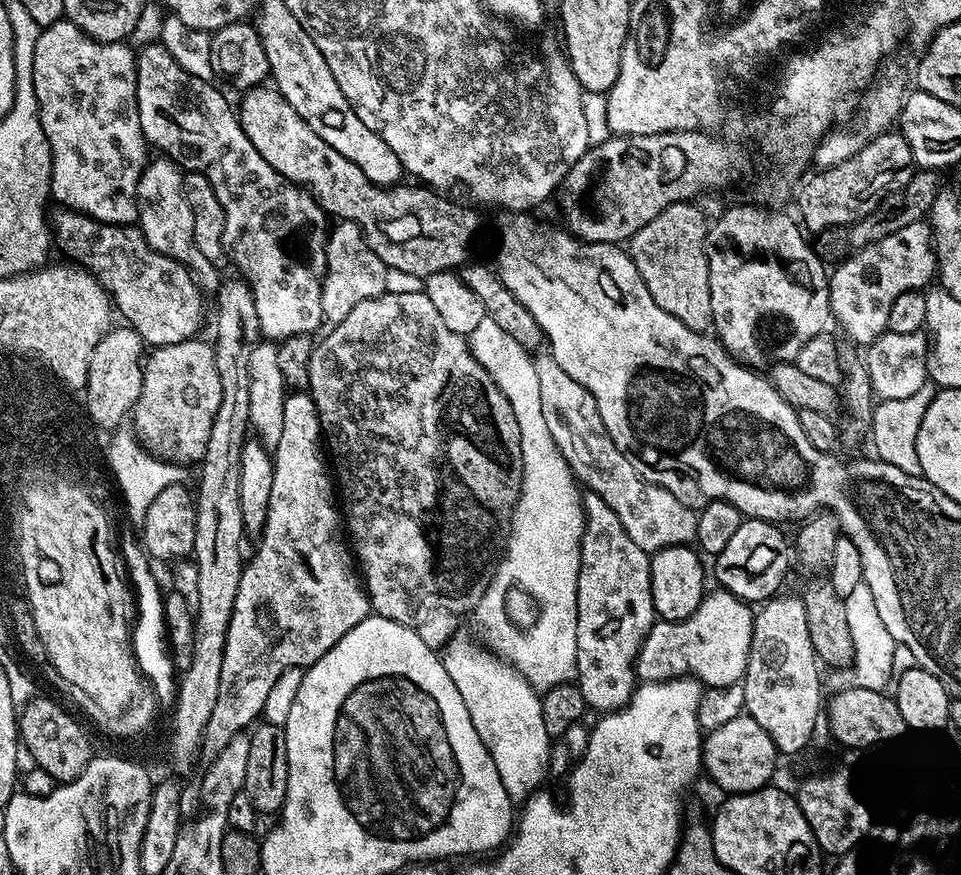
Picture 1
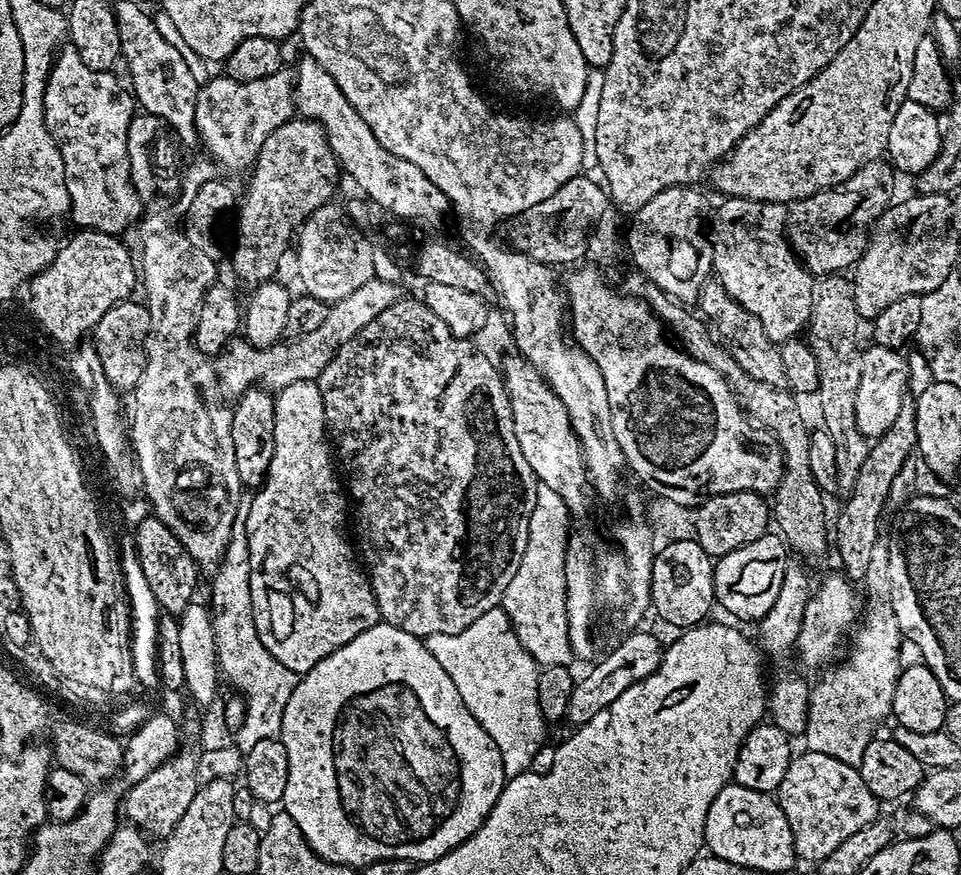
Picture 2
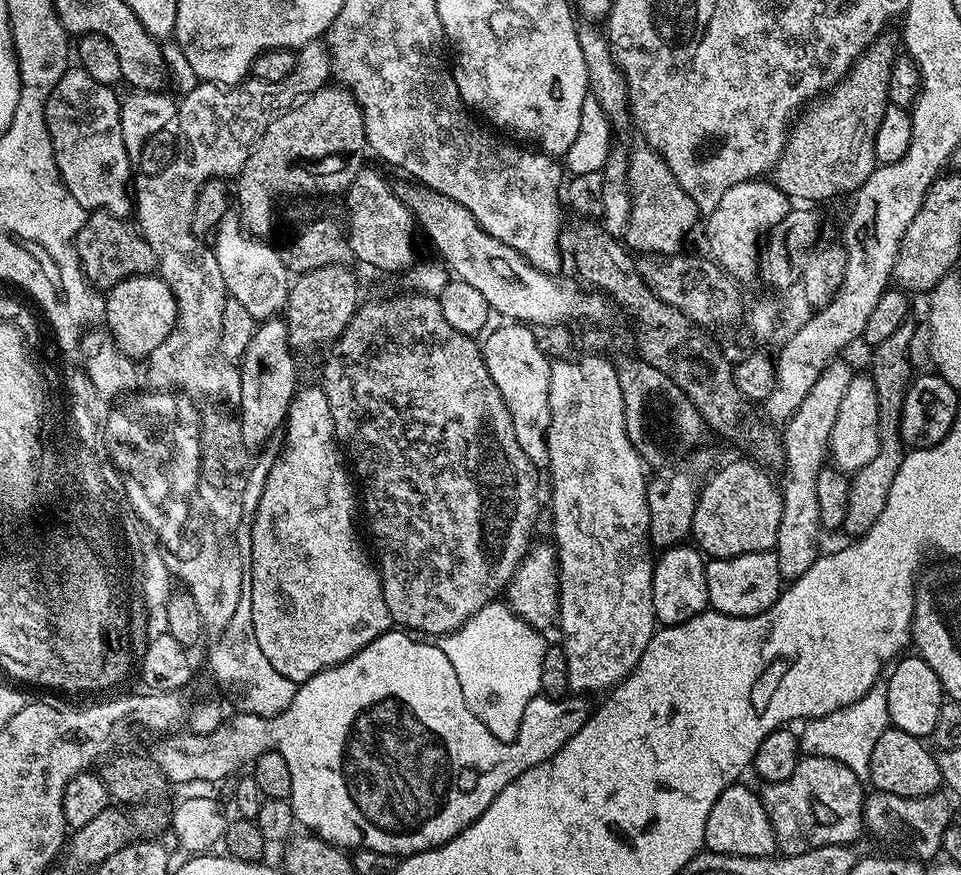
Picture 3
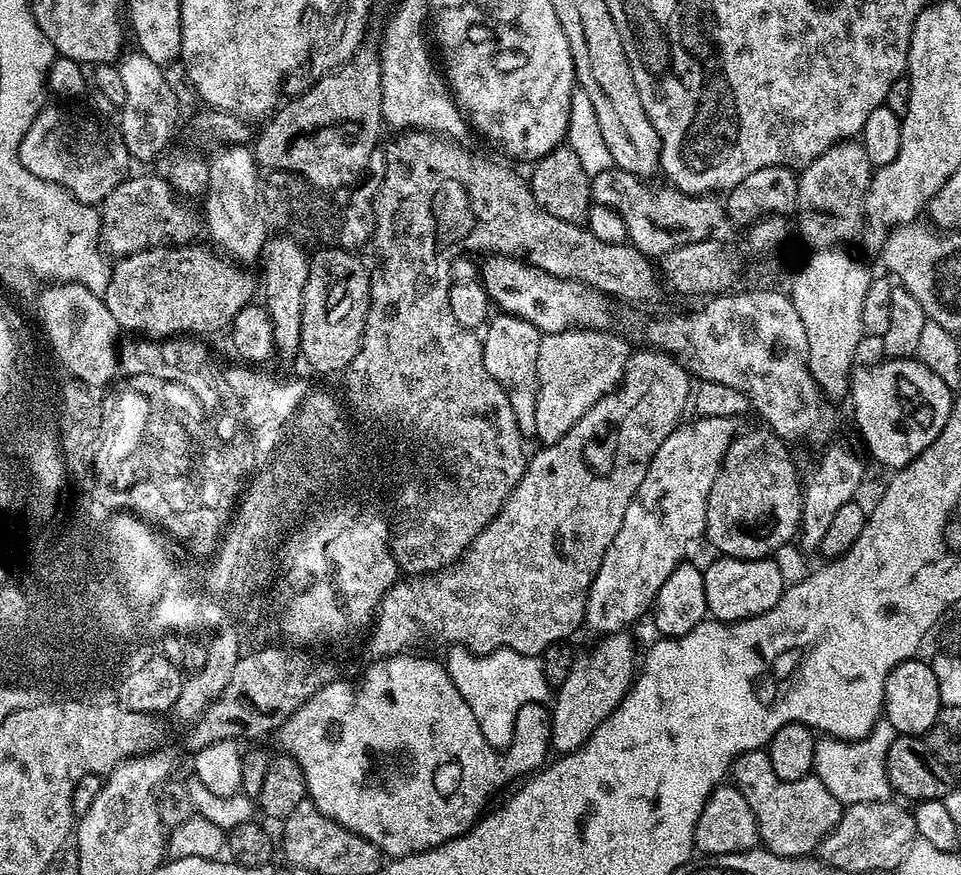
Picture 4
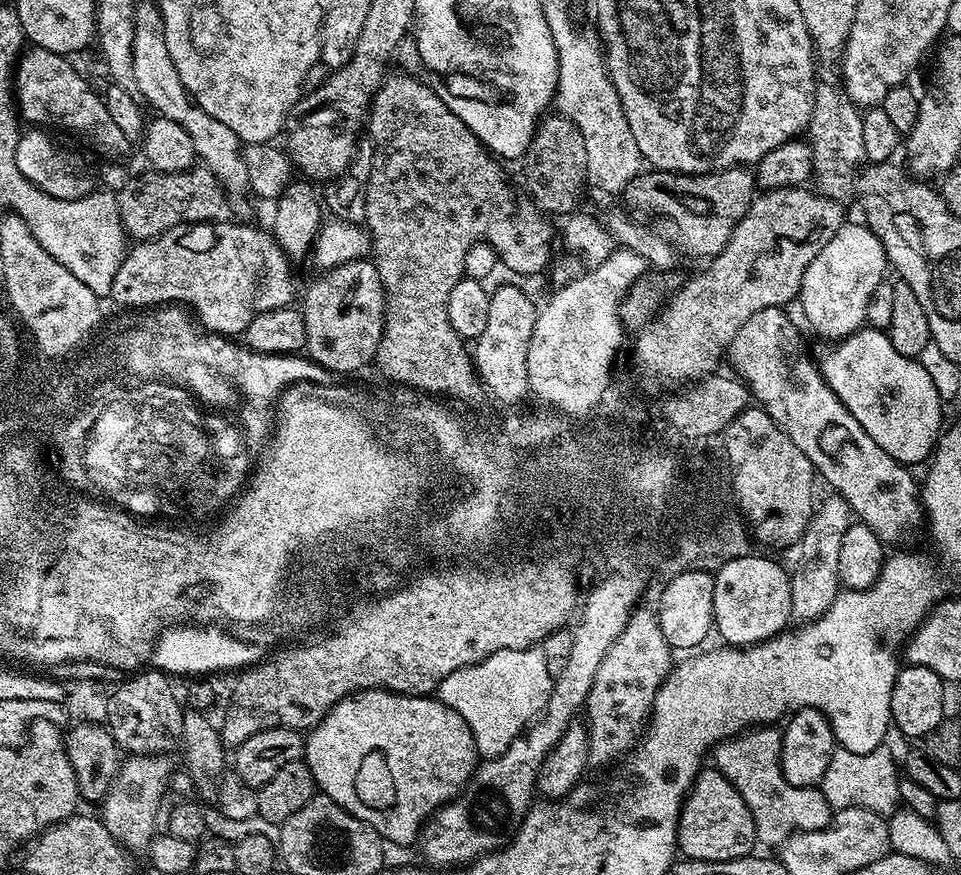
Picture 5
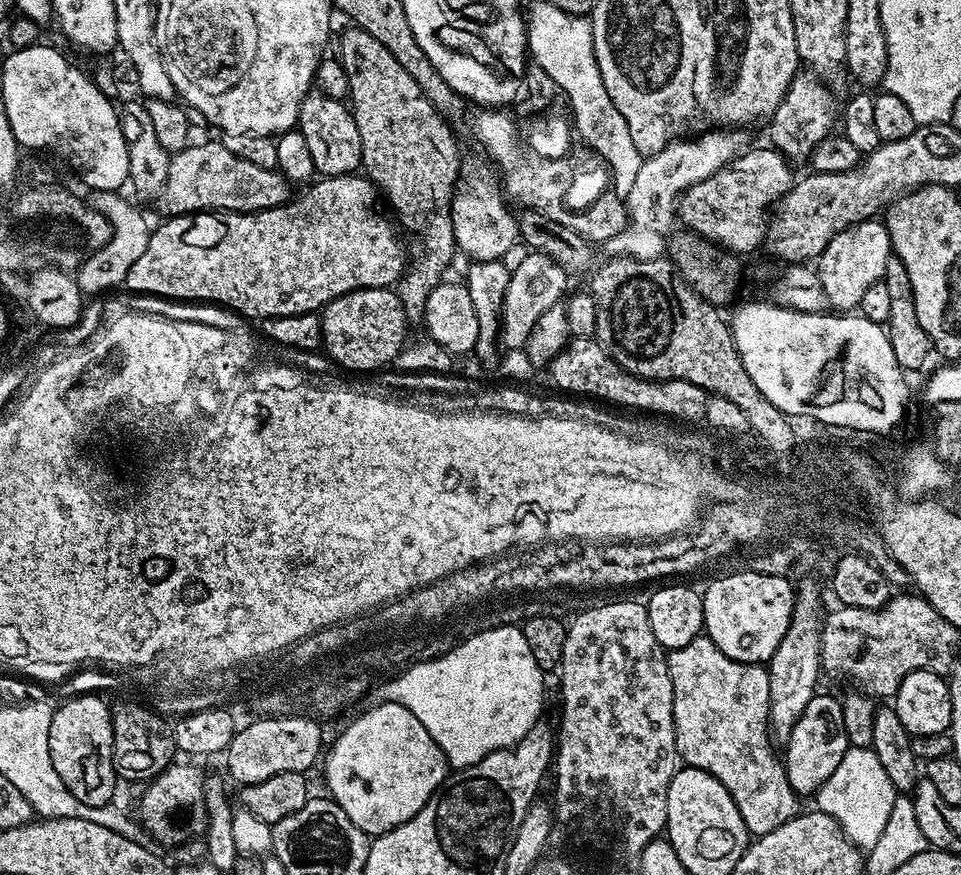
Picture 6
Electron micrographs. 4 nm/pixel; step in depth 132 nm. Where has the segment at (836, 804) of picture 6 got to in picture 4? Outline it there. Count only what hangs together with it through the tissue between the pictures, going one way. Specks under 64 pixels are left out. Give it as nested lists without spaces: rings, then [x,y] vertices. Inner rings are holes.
[[[886,718],[877,720],[876,725],[861,740],[838,740],[835,736],[817,739],[814,750],[812,772],[838,798],[842,806],[878,802],[890,796],[888,775],[886,774],[886,754],[895,742],[898,733]]]

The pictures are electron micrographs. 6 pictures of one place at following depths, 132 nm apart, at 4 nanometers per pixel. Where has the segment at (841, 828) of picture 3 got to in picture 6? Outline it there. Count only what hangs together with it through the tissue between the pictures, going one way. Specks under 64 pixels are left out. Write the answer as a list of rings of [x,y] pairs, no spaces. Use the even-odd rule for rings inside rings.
[[[707,634],[696,636],[686,642],[686,646],[671,649],[666,657],[674,690],[672,713],[677,757],[689,768],[714,774],[714,778],[718,778],[718,782],[730,790],[730,798],[734,798],[734,806],[738,806],[738,814],[742,814],[742,822],[746,822],[753,837],[769,834],[782,826],[797,814],[798,797],[784,773],[781,757],[772,753],[774,744],[768,730],[770,678],[767,667],[764,664],[743,664],[734,658],[726,658],[726,654],[714,646]]]

